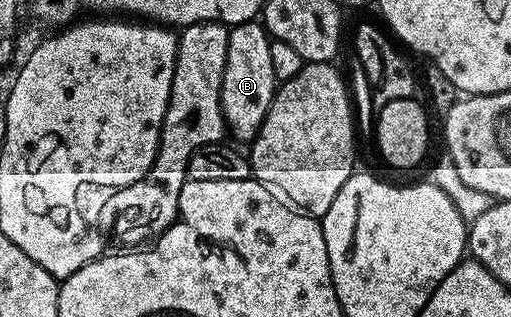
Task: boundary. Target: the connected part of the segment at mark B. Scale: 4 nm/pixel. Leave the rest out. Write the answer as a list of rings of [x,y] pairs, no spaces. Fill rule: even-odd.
[[[260,21],[244,22],[232,27],[227,40],[227,64],[223,68],[223,88],[221,89],[221,111],[225,117],[225,124],[230,135],[238,138],[238,143],[252,143],[257,137],[259,128],[271,108],[271,100],[277,95],[279,81],[271,66],[271,39],[268,30]]]

